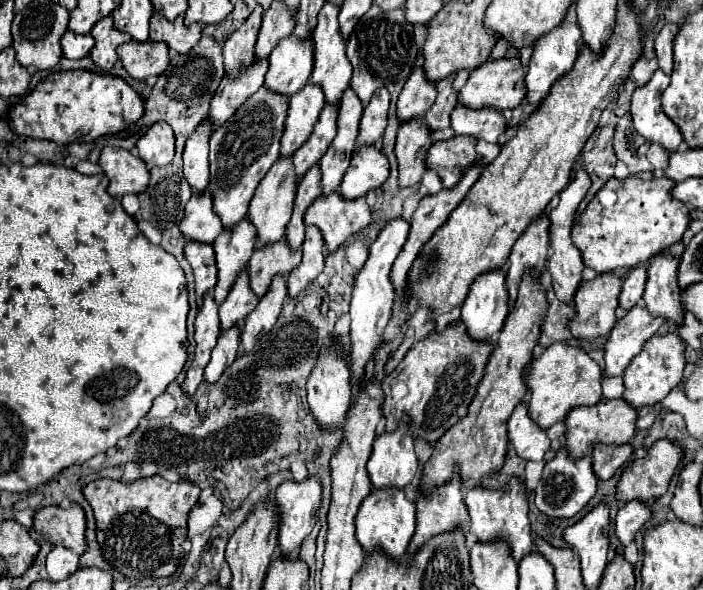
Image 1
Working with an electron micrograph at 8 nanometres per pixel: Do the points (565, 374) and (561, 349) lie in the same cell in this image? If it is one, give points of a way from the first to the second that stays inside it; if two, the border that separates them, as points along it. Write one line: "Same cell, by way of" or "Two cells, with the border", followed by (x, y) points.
Same cell, by way of (569, 360)

